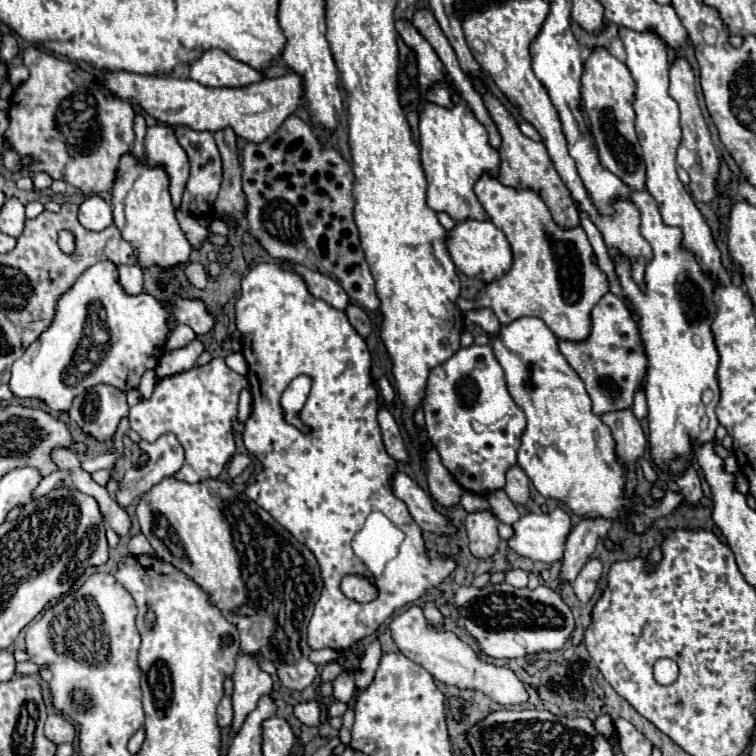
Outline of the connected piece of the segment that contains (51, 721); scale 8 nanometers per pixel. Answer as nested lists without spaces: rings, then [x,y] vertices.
[[[50,714],[48,720],[46,720],[46,726],[44,726],[44,734],[56,742],[56,744],[62,744],[62,742],[74,742],[76,740],[76,726],[68,720],[64,720],[62,714]]]

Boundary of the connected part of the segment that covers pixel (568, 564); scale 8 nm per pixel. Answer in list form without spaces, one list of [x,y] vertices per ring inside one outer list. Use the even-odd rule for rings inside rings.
[[[580,520],[580,524],[572,530],[570,538],[566,540],[564,556],[562,556],[562,566],[560,566],[560,582],[574,582],[580,568],[584,562],[590,558],[594,552],[598,540],[602,540],[608,530],[612,528],[610,520]]]

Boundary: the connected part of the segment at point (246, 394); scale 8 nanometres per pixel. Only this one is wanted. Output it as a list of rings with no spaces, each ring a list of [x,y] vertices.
[[[244,388],[244,392],[240,392],[240,404],[238,404],[238,422],[240,424],[246,424],[248,416],[252,412],[252,396],[250,396],[250,390]]]

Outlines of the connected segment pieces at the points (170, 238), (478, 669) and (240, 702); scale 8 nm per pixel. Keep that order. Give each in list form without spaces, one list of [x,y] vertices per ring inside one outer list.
[[[132,154],[124,156],[120,160],[118,178],[112,190],[112,206],[114,206],[114,224],[124,236],[124,240],[132,244],[136,252],[136,264],[140,268],[158,266],[162,270],[174,270],[178,264],[190,262],[192,246],[178,226],[170,202],[168,176],[164,170],[148,168],[144,162],[138,164],[132,158]]]
[[[412,606],[404,614],[396,616],[390,624],[390,630],[392,630],[392,638],[398,644],[400,652],[406,658],[410,658],[412,662],[424,666],[436,680],[440,680],[444,684],[454,684],[460,690],[480,690],[502,706],[526,702],[528,694],[526,694],[522,682],[514,676],[514,672],[510,668],[504,668],[504,666],[498,668],[498,666],[482,662],[472,652],[472,648],[466,646],[456,634],[428,626],[428,622],[422,614],[422,608]]]
[[[240,654],[236,660],[236,668],[232,674],[234,692],[232,692],[232,706],[234,706],[234,720],[230,726],[230,736],[236,736],[240,724],[244,724],[248,712],[252,712],[260,700],[260,696],[270,694],[272,678],[258,668],[256,656]]]

